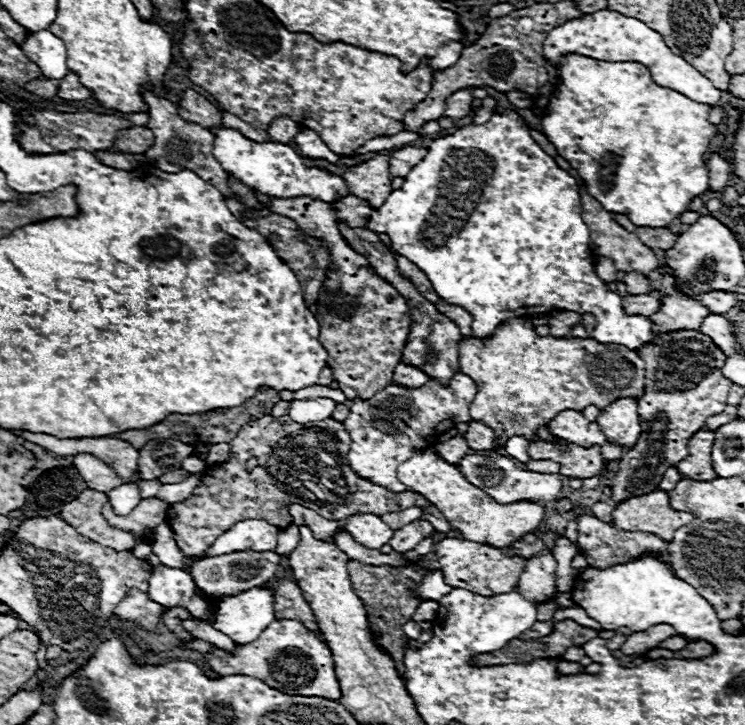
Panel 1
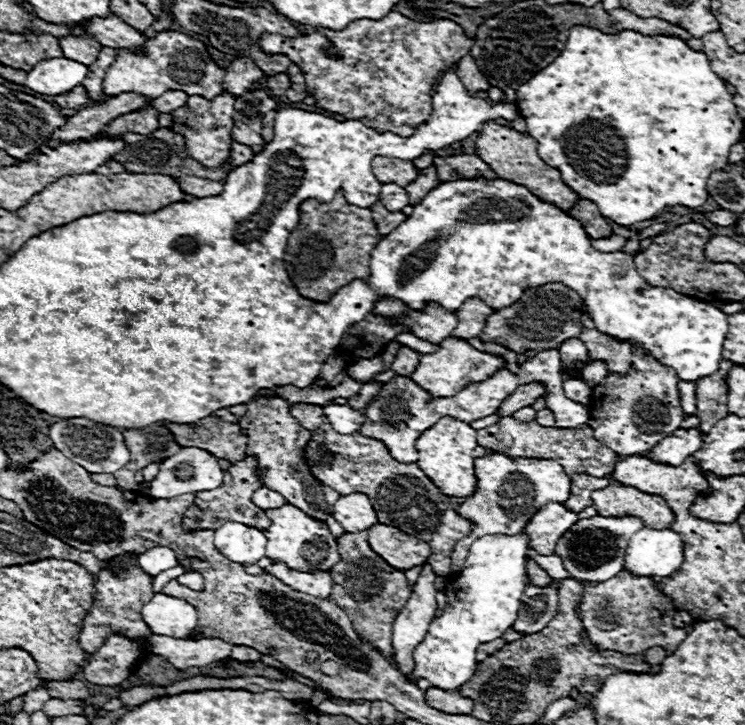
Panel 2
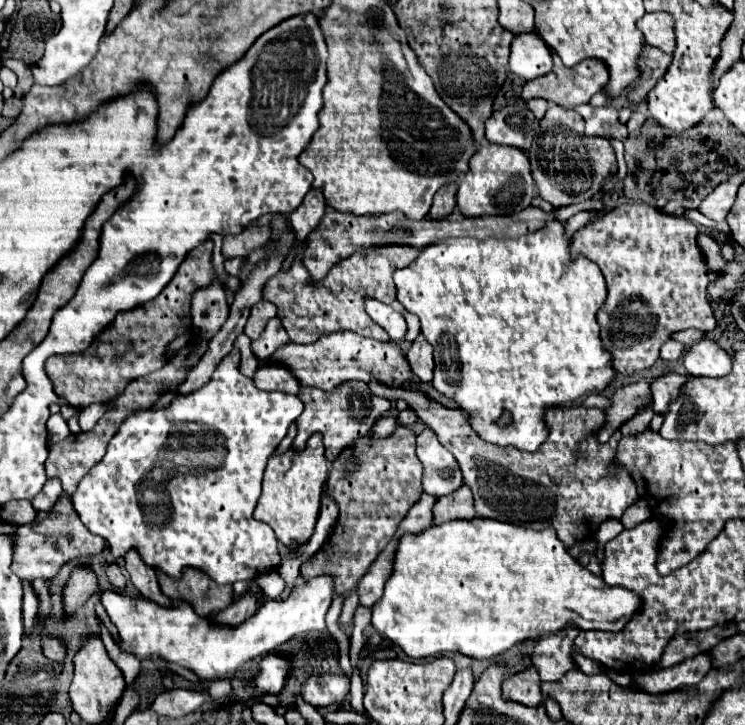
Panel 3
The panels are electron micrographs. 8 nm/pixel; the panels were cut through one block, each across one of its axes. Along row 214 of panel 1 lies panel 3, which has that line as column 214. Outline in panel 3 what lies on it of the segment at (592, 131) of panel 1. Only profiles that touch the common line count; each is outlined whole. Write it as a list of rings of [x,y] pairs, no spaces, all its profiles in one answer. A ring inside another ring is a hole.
[[[322,574],[300,586],[296,584],[286,600],[266,602],[252,618],[248,618],[248,622],[236,628],[222,628],[212,624],[210,620],[200,618],[186,602],[178,602],[170,608],[164,608],[146,598],[130,598],[126,594],[106,590],[102,596],[102,604],[112,624],[118,628],[118,646],[122,650],[138,656],[140,660],[158,656],[166,662],[186,666],[200,678],[200,682],[208,684],[212,680],[232,676],[242,664],[274,652],[280,644],[288,642],[296,634],[318,632],[326,638],[333,638],[324,622],[332,598],[334,578],[326,578],[326,574]]]

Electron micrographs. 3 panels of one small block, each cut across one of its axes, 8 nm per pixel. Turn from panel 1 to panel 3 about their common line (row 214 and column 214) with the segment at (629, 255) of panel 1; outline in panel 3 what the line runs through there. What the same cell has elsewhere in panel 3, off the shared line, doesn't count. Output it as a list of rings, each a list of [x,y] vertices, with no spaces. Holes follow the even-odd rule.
[[[188,568],[184,578],[178,582],[170,582],[168,576],[158,574],[158,582],[168,598],[178,602],[190,602],[190,606],[194,606],[194,612],[202,618],[208,618],[216,610],[224,610],[234,600],[232,586],[218,586],[200,570]]]

